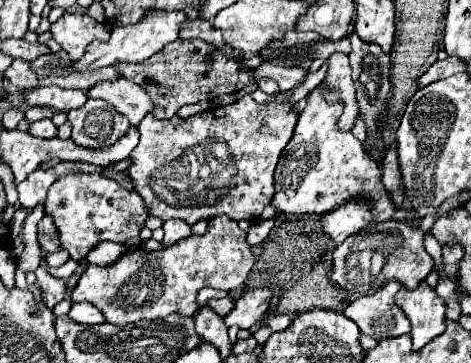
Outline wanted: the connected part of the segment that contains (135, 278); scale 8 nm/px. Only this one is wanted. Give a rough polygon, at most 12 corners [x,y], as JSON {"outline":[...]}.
{"outline":[[228,216],[204,236],[114,266],[72,292],[116,326],[196,312],[200,288],[234,290],[254,266]]}

